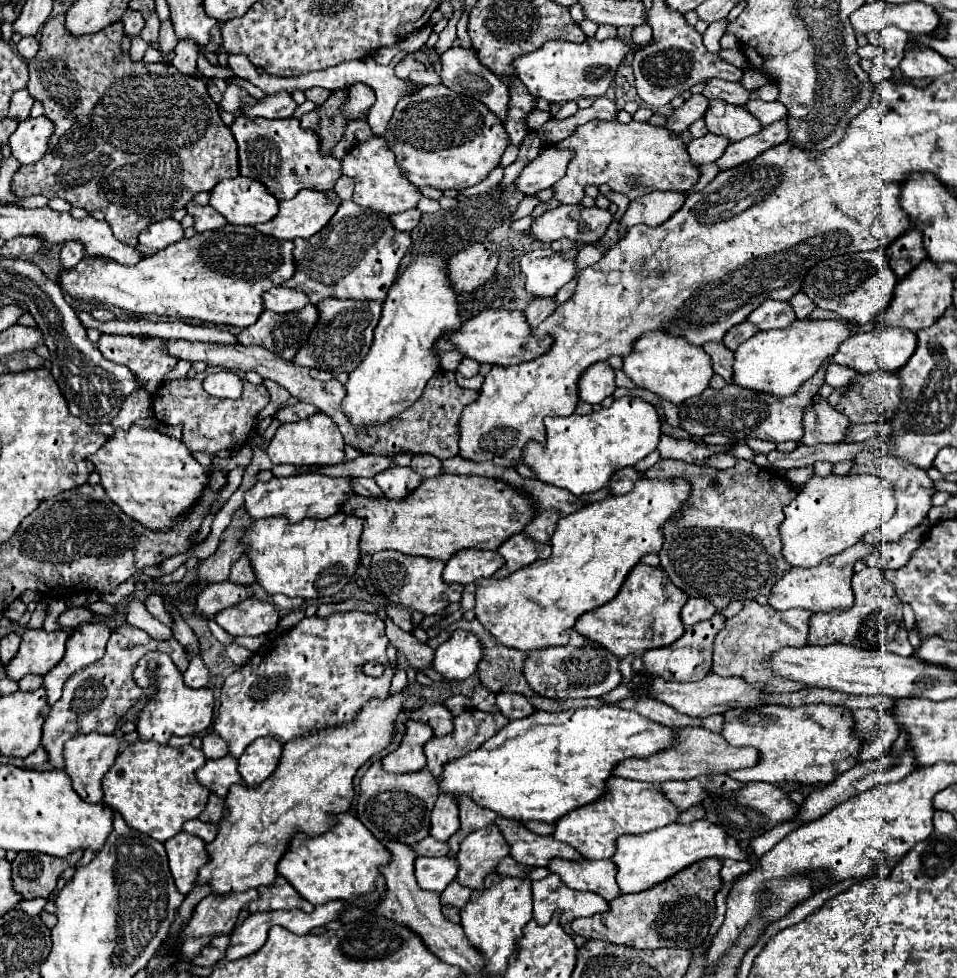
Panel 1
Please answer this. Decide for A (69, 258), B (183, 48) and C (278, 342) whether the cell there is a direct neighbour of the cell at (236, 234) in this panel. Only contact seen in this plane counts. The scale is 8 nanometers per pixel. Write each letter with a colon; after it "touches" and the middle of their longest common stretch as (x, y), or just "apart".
A: touches (74, 265)
B: apart
C: touches (252, 323)

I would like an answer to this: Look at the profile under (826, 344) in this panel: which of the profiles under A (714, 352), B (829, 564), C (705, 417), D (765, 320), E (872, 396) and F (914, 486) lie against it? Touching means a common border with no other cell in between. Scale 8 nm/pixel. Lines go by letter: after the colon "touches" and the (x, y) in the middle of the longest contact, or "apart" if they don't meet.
A: touches (732, 366)
B: apart
C: touches (777, 396)
D: touches (778, 328)
E: apart
F: apart

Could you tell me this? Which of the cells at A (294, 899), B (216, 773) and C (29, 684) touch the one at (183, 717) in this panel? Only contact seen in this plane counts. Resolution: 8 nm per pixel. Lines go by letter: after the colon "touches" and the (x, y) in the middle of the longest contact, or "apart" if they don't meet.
A: apart
B: apart
C: apart

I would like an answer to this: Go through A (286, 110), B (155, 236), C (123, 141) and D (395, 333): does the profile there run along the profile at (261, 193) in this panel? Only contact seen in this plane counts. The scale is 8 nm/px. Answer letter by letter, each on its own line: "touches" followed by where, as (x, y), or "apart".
A: apart
B: apart
C: touches (221, 180)
D: apart

